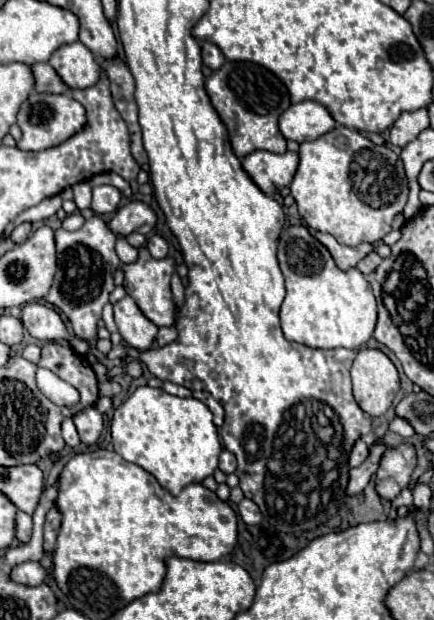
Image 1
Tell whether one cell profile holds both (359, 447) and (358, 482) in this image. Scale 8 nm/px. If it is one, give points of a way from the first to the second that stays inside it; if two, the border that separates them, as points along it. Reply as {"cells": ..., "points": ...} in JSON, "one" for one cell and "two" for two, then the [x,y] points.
{"cells":"two","points":[[351,468],[358,467],[360,466],[360,464],[364,463],[364,460],[366,460],[369,454],[370,444]]}

